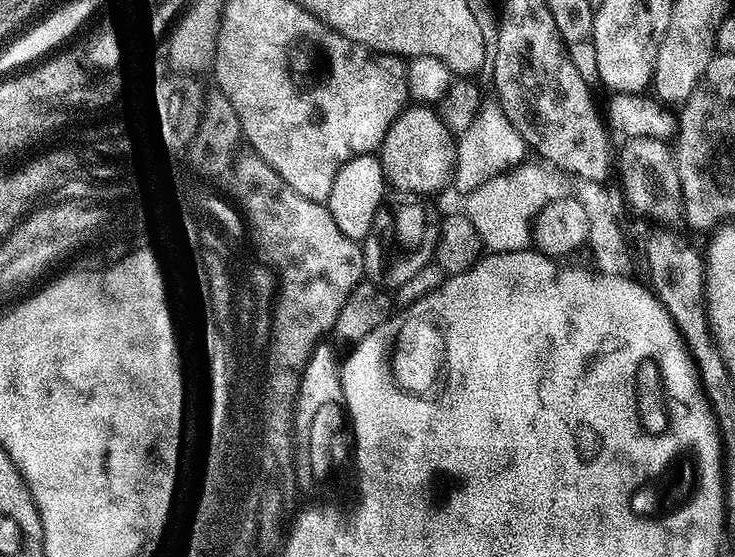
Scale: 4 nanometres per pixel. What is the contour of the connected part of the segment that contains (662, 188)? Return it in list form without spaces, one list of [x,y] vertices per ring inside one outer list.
[[[633,136],[623,141],[624,149],[618,152],[618,170],[621,170],[622,189],[629,203],[636,203],[644,212],[653,212],[656,216],[672,216],[681,211],[680,183],[678,182],[678,166],[673,149],[665,141],[653,136]]]

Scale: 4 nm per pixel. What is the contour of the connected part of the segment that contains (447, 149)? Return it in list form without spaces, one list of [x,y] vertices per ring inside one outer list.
[[[409,106],[392,124],[382,145],[382,163],[387,181],[404,192],[428,196],[451,185],[456,170],[456,140],[432,106]]]

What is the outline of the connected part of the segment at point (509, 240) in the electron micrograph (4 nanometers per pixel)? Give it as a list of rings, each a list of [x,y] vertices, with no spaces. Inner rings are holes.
[[[536,163],[520,164],[509,172],[490,178],[490,182],[482,182],[478,190],[467,193],[466,219],[472,223],[489,253],[525,251],[533,243],[534,225],[540,212],[565,195],[564,184],[559,180],[561,177],[551,167]]]

